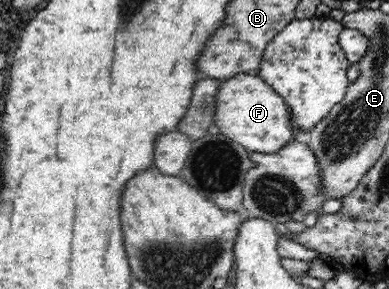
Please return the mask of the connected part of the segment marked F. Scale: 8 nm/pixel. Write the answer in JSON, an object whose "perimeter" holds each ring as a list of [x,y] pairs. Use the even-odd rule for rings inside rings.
{"perimeter":[[[237,74],[221,84],[216,95],[214,123],[220,133],[250,152],[274,154],[297,139],[302,129],[294,125],[292,111],[285,100],[259,75]]]}

